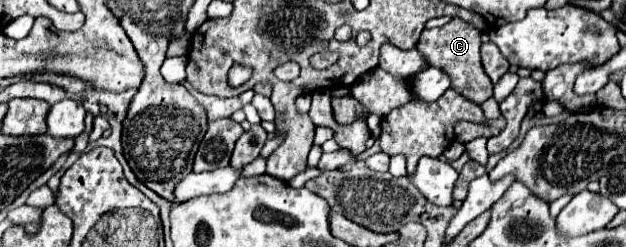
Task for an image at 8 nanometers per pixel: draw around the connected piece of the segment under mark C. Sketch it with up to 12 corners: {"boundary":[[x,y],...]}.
{"boundary":[[462,19],[424,29],[416,47],[474,103],[492,97],[480,31]]}

